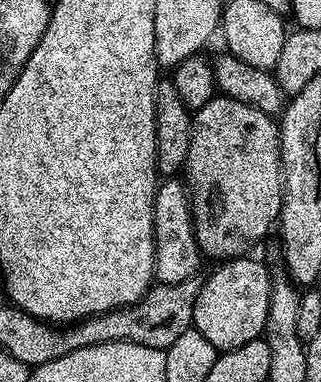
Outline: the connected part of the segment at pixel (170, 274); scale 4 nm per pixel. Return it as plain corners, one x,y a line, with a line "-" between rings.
178,177
160,181
155,192
155,276
165,285
189,280
200,273
199,240
195,235
195,215
188,187

